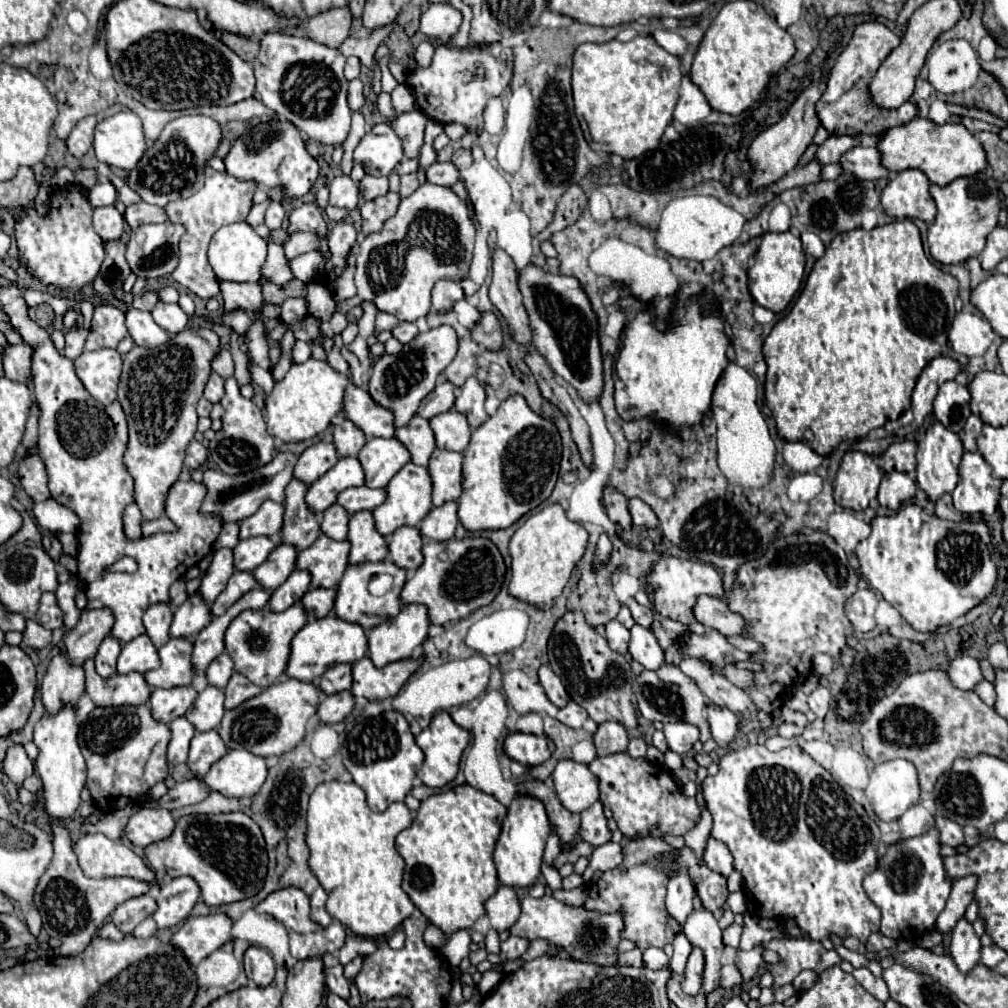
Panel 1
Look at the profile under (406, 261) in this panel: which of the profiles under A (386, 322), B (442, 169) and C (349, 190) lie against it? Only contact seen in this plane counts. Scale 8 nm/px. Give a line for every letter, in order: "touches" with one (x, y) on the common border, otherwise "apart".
A: touches (390, 313)
B: touches (437, 184)
C: apart

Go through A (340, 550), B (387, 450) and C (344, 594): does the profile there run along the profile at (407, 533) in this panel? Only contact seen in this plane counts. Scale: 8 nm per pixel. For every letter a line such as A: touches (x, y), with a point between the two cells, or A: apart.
A: apart
B: apart
C: touches (397, 565)

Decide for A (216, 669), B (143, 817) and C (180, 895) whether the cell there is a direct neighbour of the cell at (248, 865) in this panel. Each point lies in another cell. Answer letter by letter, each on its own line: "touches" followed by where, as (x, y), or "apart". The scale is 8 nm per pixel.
A: apart
B: touches (161, 839)
C: touches (190, 877)

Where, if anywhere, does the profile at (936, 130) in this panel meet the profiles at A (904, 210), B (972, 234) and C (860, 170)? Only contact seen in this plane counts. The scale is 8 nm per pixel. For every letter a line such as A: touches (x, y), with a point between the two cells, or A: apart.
A: touches (916, 169)
B: touches (959, 176)
C: touches (882, 160)

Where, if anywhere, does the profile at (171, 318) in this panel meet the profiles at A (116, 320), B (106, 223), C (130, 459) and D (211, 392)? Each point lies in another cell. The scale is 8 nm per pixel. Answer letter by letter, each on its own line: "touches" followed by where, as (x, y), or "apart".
A: apart
B: apart
C: touches (179, 331)
D: apart

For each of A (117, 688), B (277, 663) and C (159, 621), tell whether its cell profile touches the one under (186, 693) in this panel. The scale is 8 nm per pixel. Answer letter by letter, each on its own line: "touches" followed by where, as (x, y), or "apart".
A: touches (150, 695)
B: apart
C: apart

